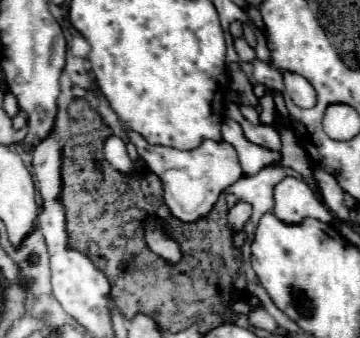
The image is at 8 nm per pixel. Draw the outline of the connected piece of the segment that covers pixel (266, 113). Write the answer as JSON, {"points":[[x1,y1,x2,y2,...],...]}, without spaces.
{"points":[[265,93,265,95,263,95,263,115,261,115,261,123,271,125,271,123,273,123,273,117,275,117,273,97,271,97,271,93]]}

